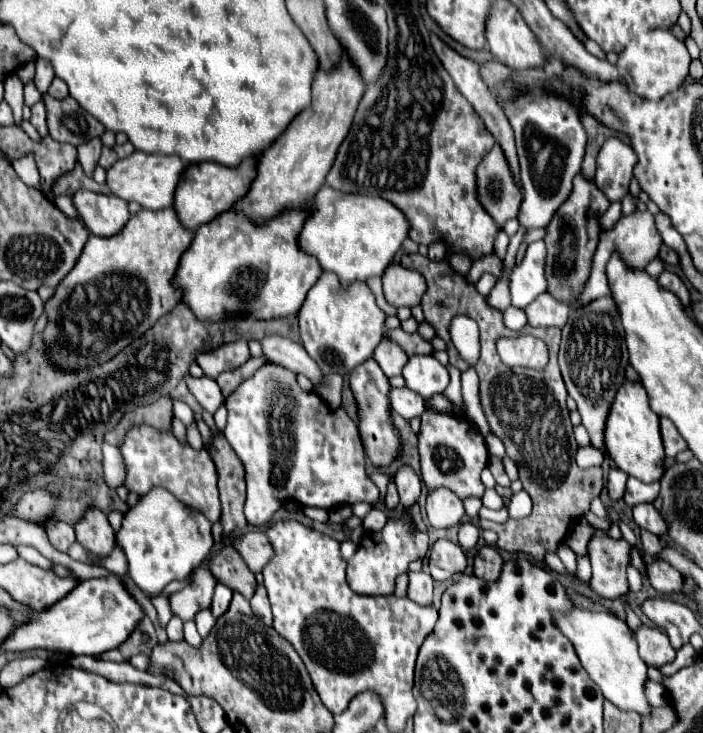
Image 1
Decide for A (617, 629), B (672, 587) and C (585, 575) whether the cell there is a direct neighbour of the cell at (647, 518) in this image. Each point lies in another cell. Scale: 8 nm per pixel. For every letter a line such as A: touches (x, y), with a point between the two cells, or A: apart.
A: apart
B: apart
C: apart

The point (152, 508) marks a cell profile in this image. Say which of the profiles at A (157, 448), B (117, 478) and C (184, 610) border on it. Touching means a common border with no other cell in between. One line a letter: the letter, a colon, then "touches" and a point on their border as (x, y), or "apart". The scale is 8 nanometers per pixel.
A: touches (179, 500)
B: apart
C: touches (193, 570)

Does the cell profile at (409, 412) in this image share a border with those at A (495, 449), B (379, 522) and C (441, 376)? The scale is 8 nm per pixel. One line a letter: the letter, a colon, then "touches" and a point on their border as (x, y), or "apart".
A: apart
B: apart
C: touches (416, 392)

